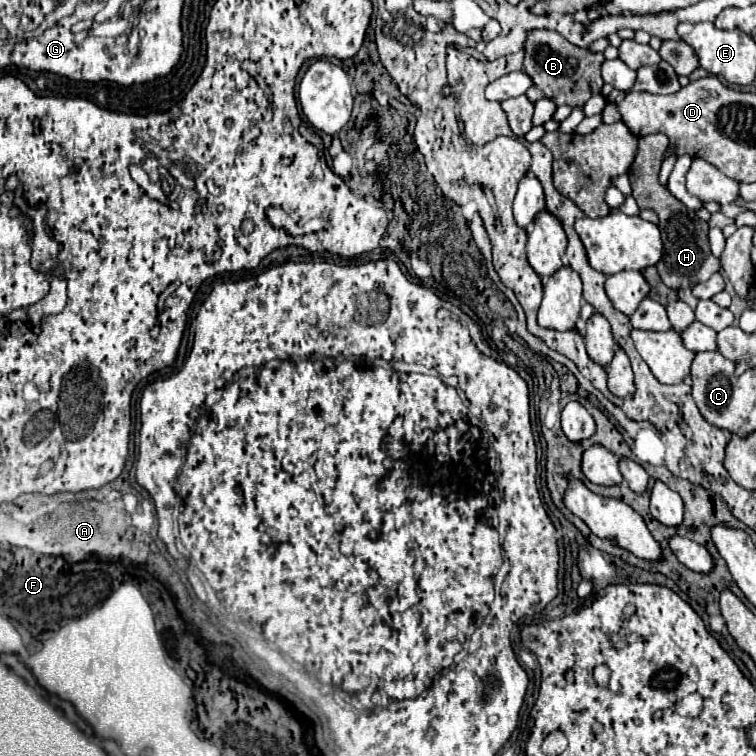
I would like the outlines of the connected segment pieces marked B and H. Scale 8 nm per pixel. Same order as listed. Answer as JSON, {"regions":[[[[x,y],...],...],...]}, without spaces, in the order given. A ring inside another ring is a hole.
{"regions":[[[[532,29],[526,35],[524,41],[524,73],[530,75],[534,81],[532,89],[542,91],[542,95],[548,95],[548,87],[552,89],[552,99],[556,105],[572,105],[578,107],[586,103],[592,95],[602,93],[602,77],[600,77],[600,65],[604,61],[602,53],[590,53],[588,49],[576,47],[560,33],[554,33],[550,29]]],[[[654,133],[654,135],[646,135],[638,139],[638,153],[630,165],[628,177],[630,177],[630,185],[632,185],[632,197],[636,199],[638,207],[642,209],[652,209],[660,223],[658,227],[664,233],[664,255],[658,261],[656,269],[658,275],[662,277],[662,283],[670,289],[686,289],[686,287],[694,287],[696,283],[706,281],[712,273],[716,273],[720,269],[720,259],[716,259],[710,253],[708,247],[708,223],[698,219],[694,211],[688,211],[686,205],[682,205],[676,197],[670,195],[670,191],[658,183],[658,171],[662,165],[662,153],[668,147],[668,137],[662,133]]]]}

